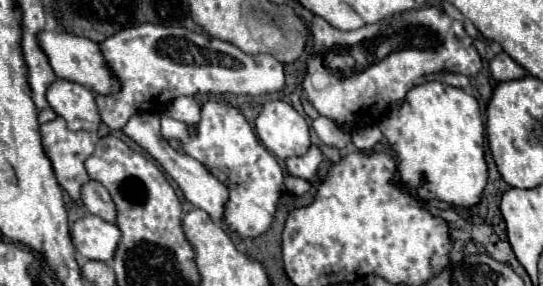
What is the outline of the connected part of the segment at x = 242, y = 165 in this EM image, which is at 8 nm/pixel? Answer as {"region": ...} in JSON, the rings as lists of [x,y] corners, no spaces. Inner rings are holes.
{"region":[[[210,99],[202,105],[200,123],[196,127],[190,127],[182,121],[174,121],[168,115],[162,115],[160,119],[162,137],[176,139],[184,153],[200,161],[218,181],[226,185],[228,199],[224,205],[222,221],[228,225],[228,229],[232,233],[238,233],[240,237],[262,235],[272,223],[272,215],[276,211],[280,195],[286,191],[284,173],[276,157],[254,135],[242,109],[224,101]]]}

